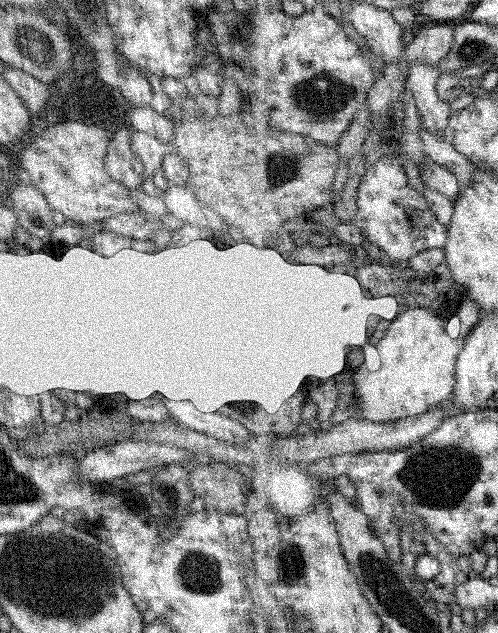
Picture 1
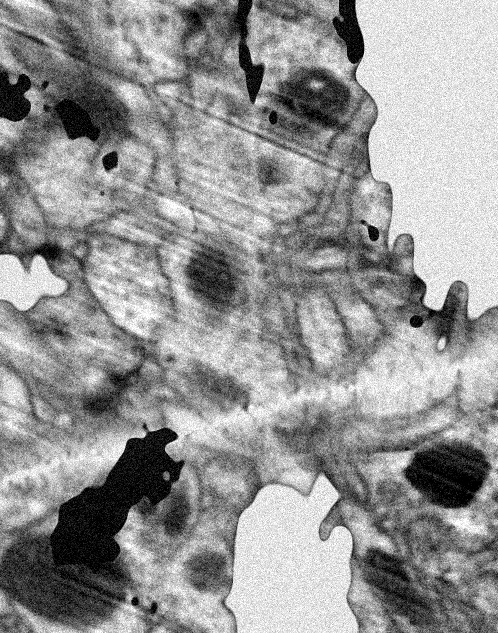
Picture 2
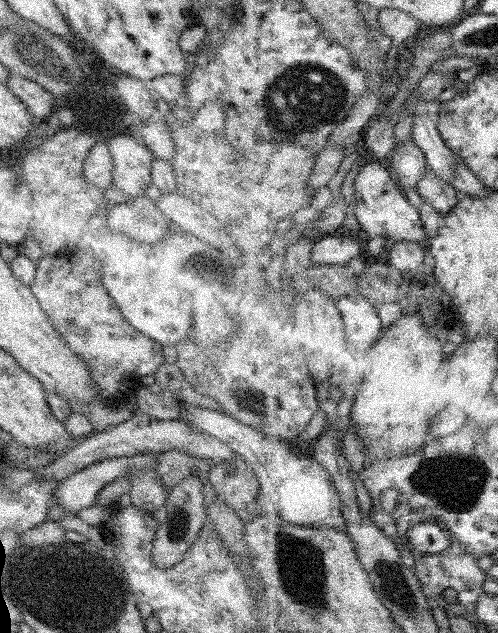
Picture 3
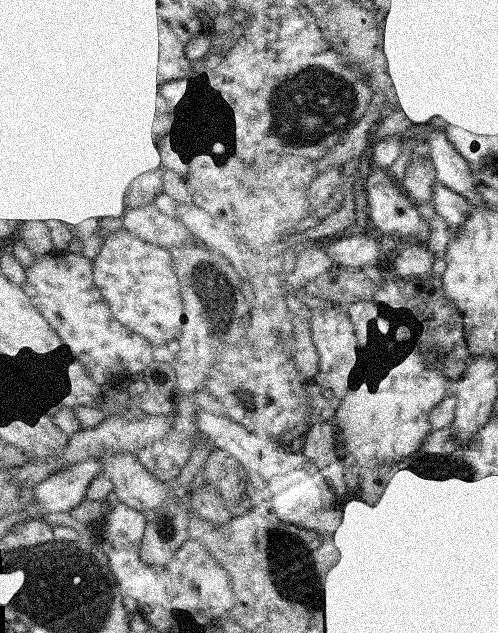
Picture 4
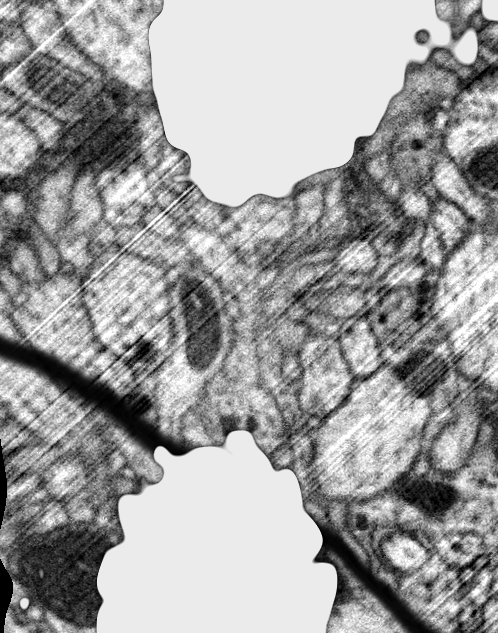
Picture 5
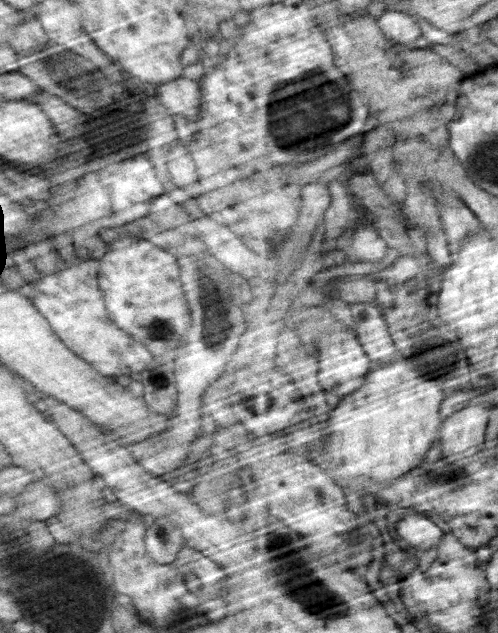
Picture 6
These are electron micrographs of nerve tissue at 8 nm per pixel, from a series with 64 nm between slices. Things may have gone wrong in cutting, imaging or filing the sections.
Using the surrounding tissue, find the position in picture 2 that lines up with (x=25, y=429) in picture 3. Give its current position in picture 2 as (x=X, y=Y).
(x=7, y=428)

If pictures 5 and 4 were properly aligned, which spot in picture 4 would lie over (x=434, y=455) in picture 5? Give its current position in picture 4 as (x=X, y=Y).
(x=448, y=437)

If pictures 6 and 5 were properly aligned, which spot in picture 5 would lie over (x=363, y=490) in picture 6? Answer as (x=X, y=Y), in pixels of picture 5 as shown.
(x=348, y=510)

